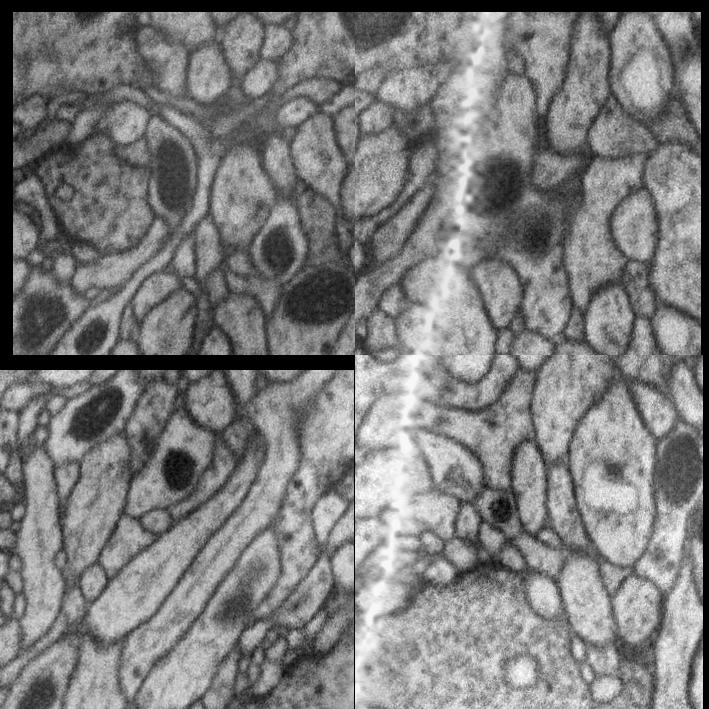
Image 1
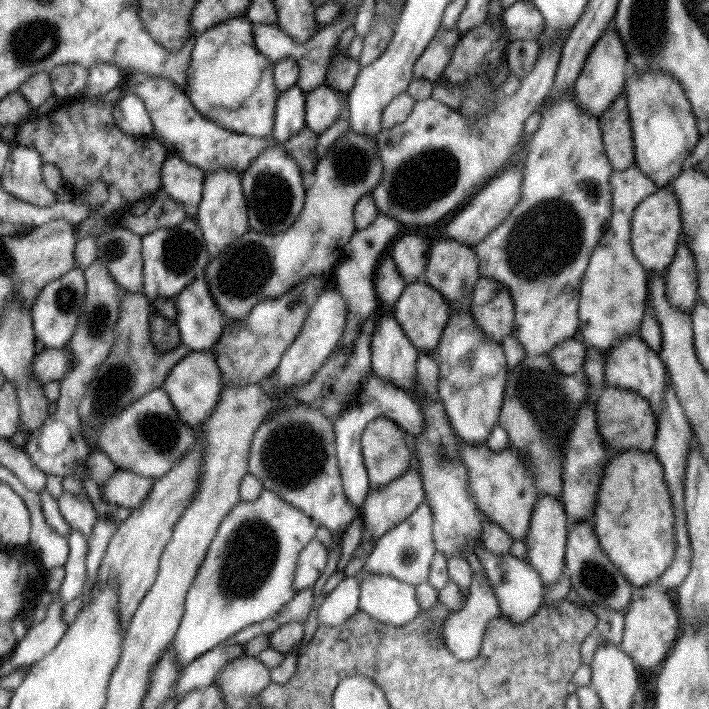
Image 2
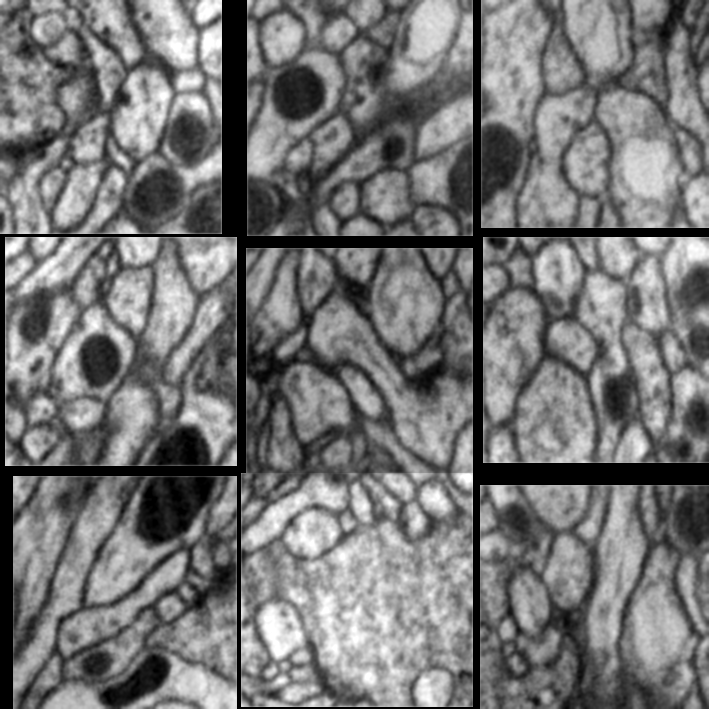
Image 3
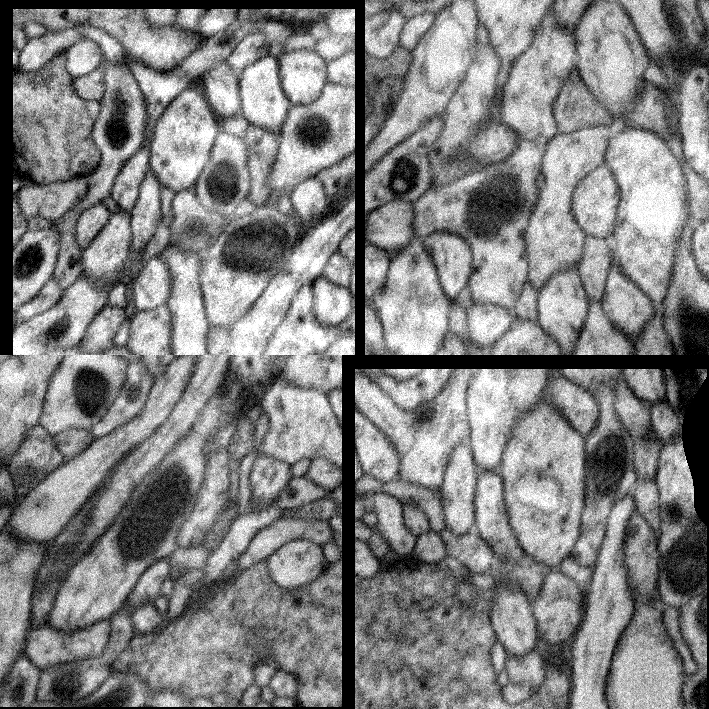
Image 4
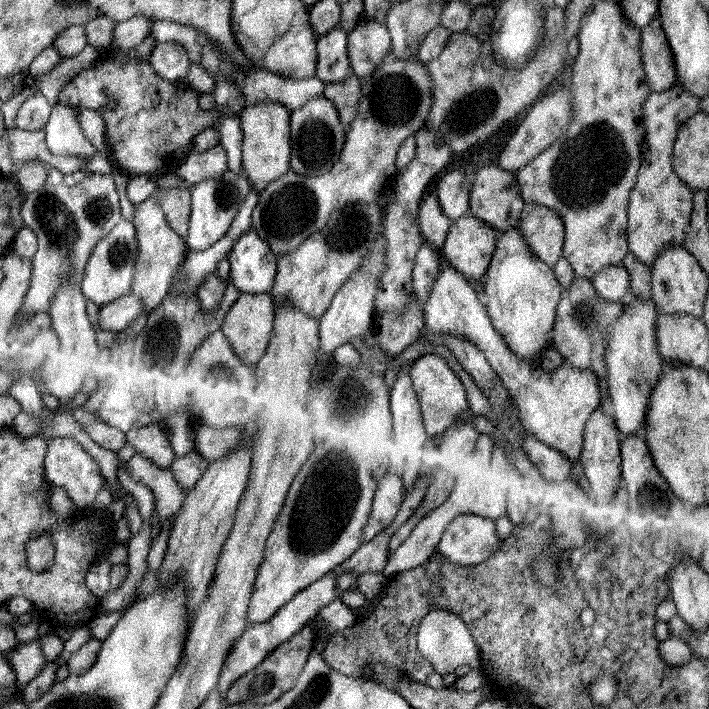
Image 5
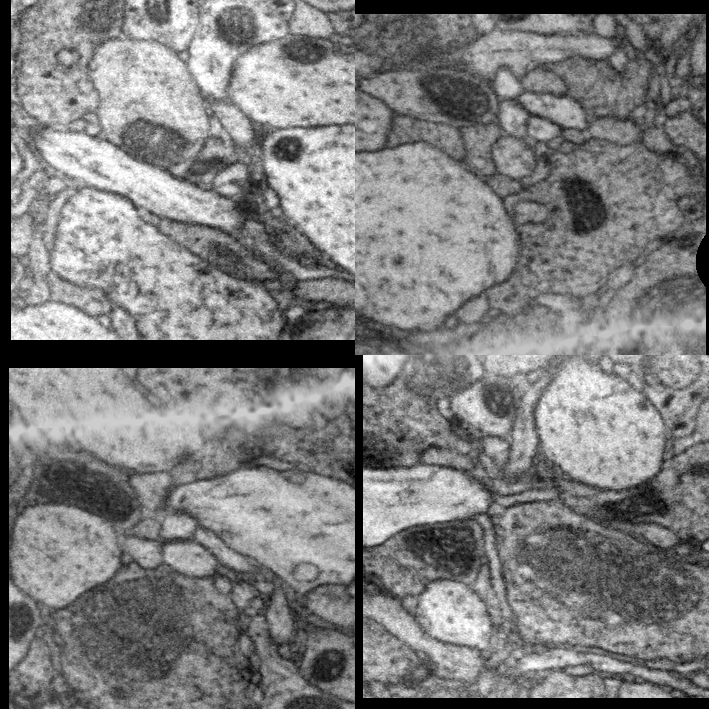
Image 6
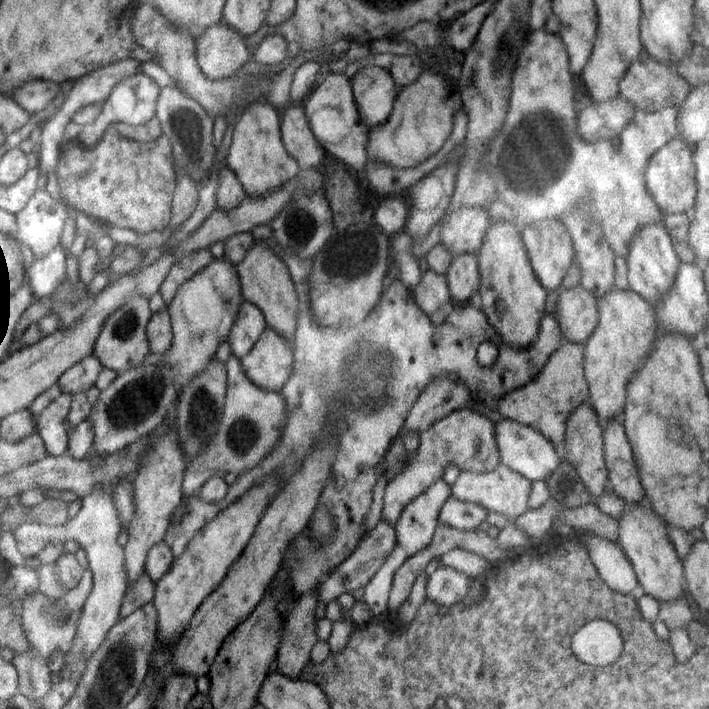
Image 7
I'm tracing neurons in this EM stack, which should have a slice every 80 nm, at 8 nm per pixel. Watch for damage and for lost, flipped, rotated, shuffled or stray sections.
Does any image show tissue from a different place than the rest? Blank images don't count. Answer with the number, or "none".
6

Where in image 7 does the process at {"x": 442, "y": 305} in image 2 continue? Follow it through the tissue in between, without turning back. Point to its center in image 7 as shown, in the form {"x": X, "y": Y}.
{"x": 464, "y": 278}

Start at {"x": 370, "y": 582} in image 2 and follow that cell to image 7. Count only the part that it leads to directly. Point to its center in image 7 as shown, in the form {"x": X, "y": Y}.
{"x": 447, "y": 586}

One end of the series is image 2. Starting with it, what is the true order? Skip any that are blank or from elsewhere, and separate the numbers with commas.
2, 5, 3, 4, 1, 7

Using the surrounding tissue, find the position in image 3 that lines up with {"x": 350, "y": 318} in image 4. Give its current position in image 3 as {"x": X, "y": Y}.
{"x": 340, "y": 291}

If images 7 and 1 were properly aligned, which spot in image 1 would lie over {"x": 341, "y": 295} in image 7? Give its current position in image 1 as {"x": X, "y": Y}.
{"x": 309, "y": 334}

